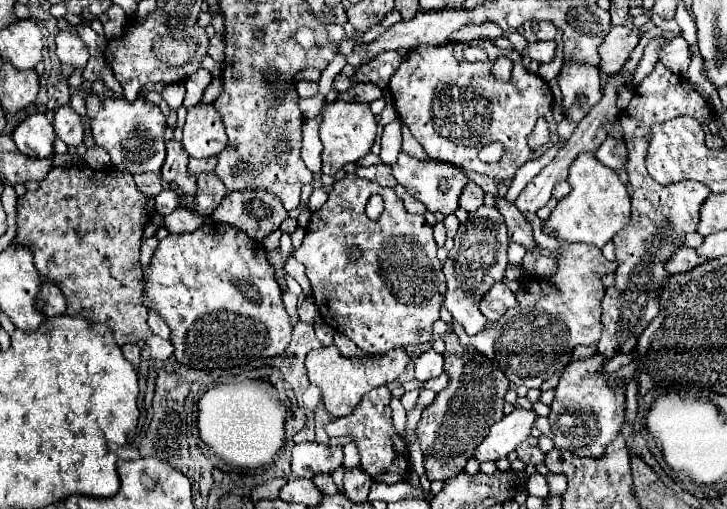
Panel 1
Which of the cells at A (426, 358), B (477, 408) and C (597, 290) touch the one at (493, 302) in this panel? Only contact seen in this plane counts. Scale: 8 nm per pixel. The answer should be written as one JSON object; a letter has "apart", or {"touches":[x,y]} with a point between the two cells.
{"A":"apart","B":"apart","C":{"touches":[507,311]}}

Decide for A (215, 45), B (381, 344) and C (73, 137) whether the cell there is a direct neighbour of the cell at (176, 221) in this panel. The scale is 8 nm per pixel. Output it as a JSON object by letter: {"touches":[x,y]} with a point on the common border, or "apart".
{"A":"apart","B":"apart","C":"apart"}

